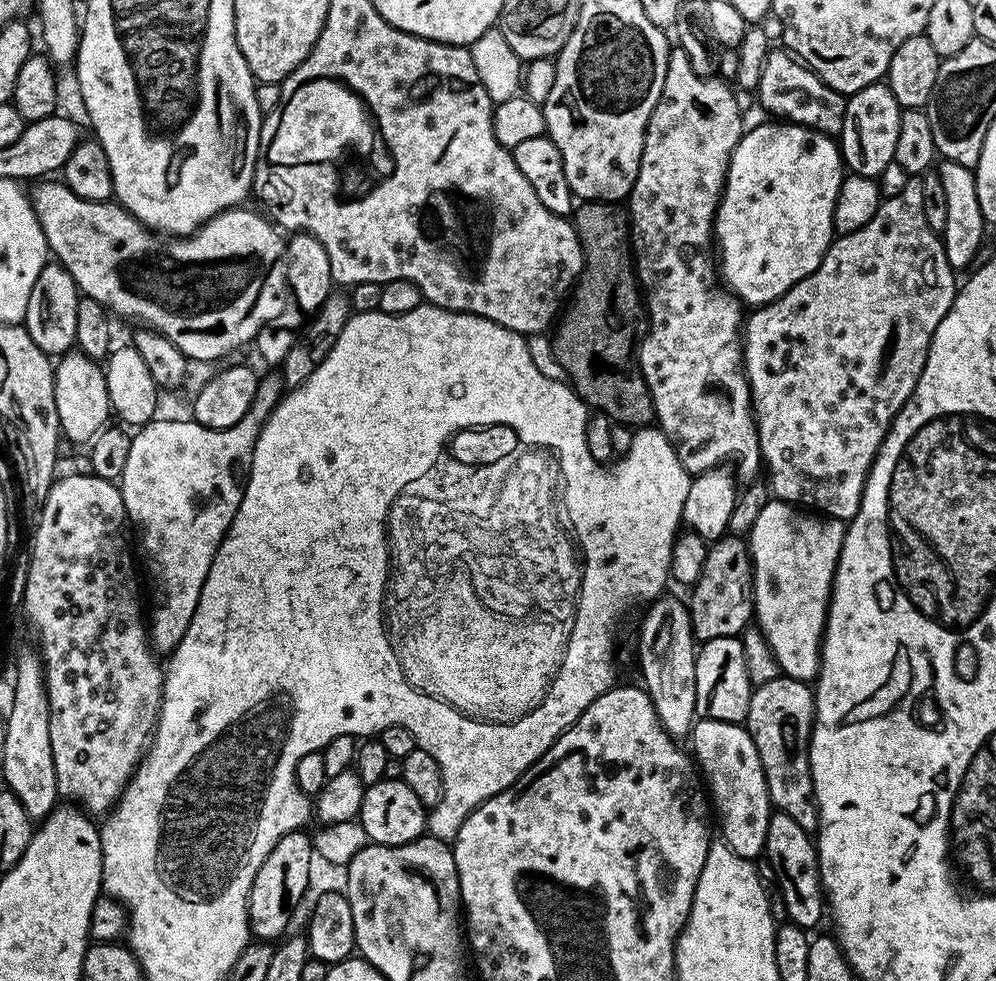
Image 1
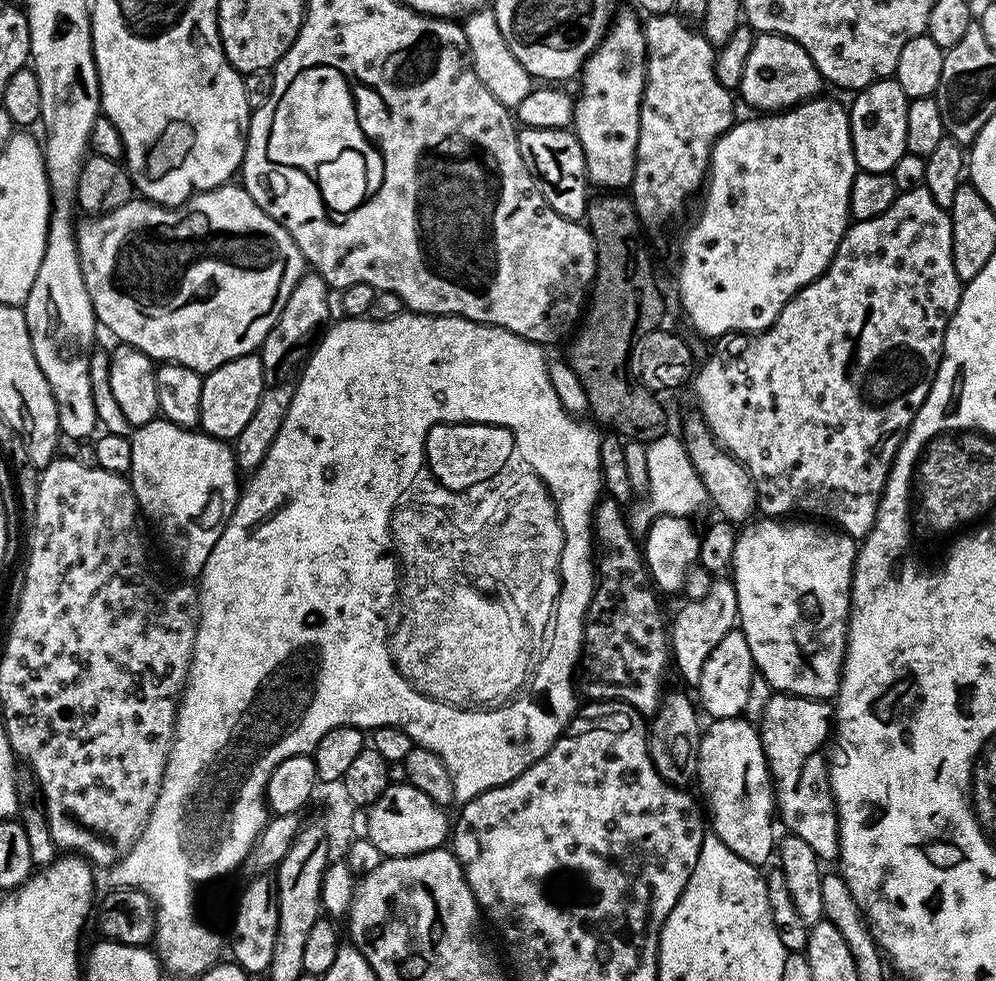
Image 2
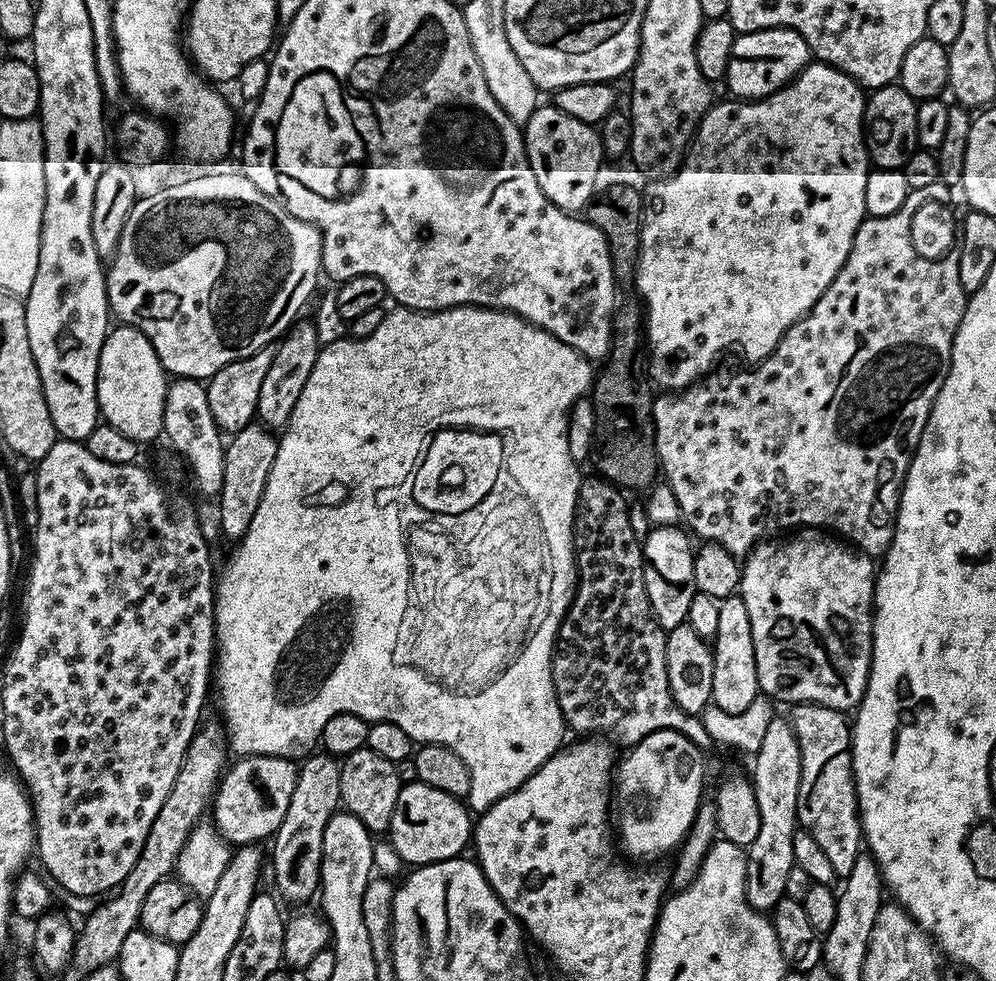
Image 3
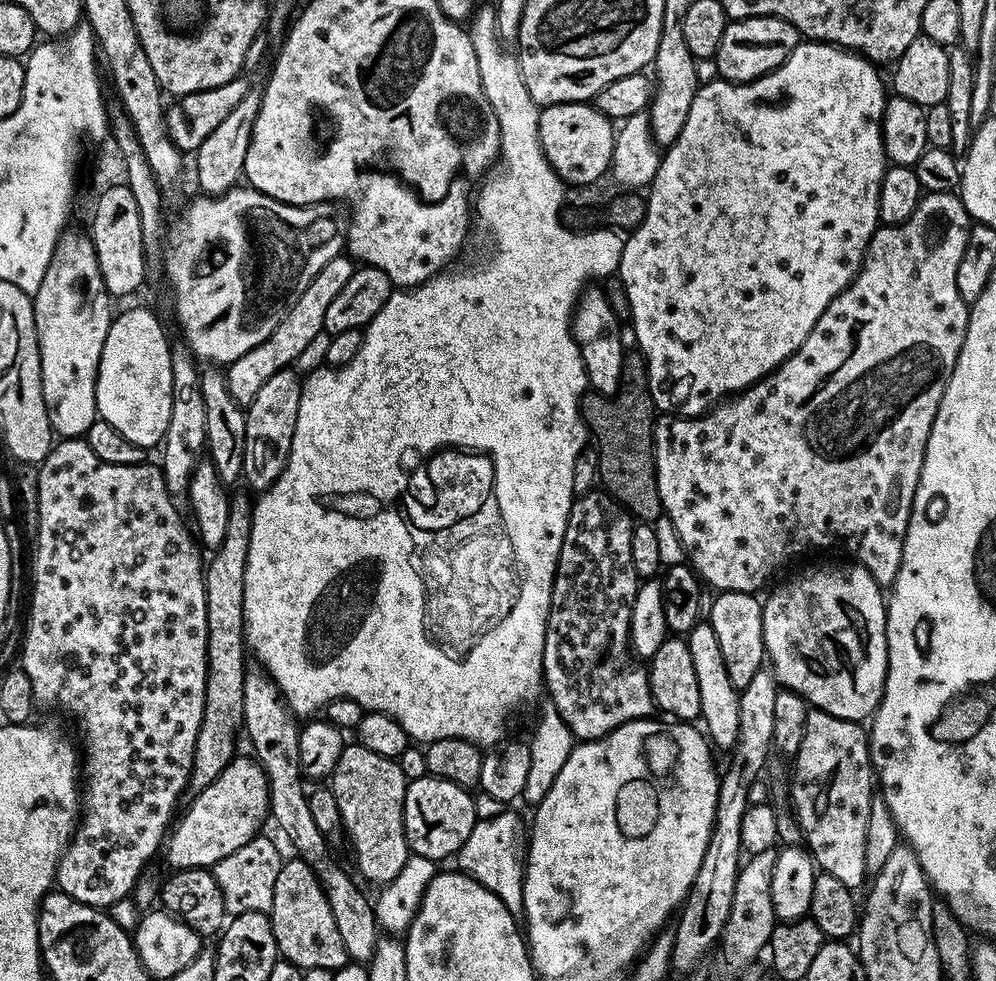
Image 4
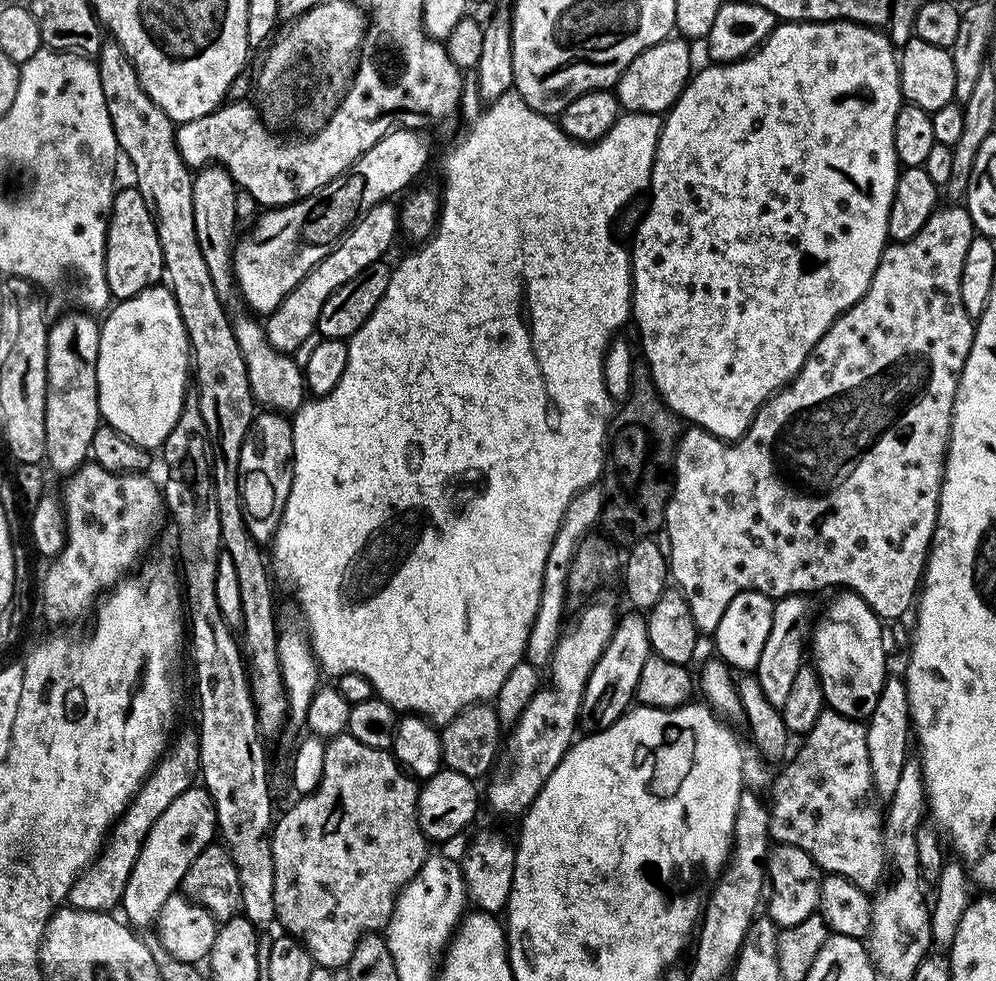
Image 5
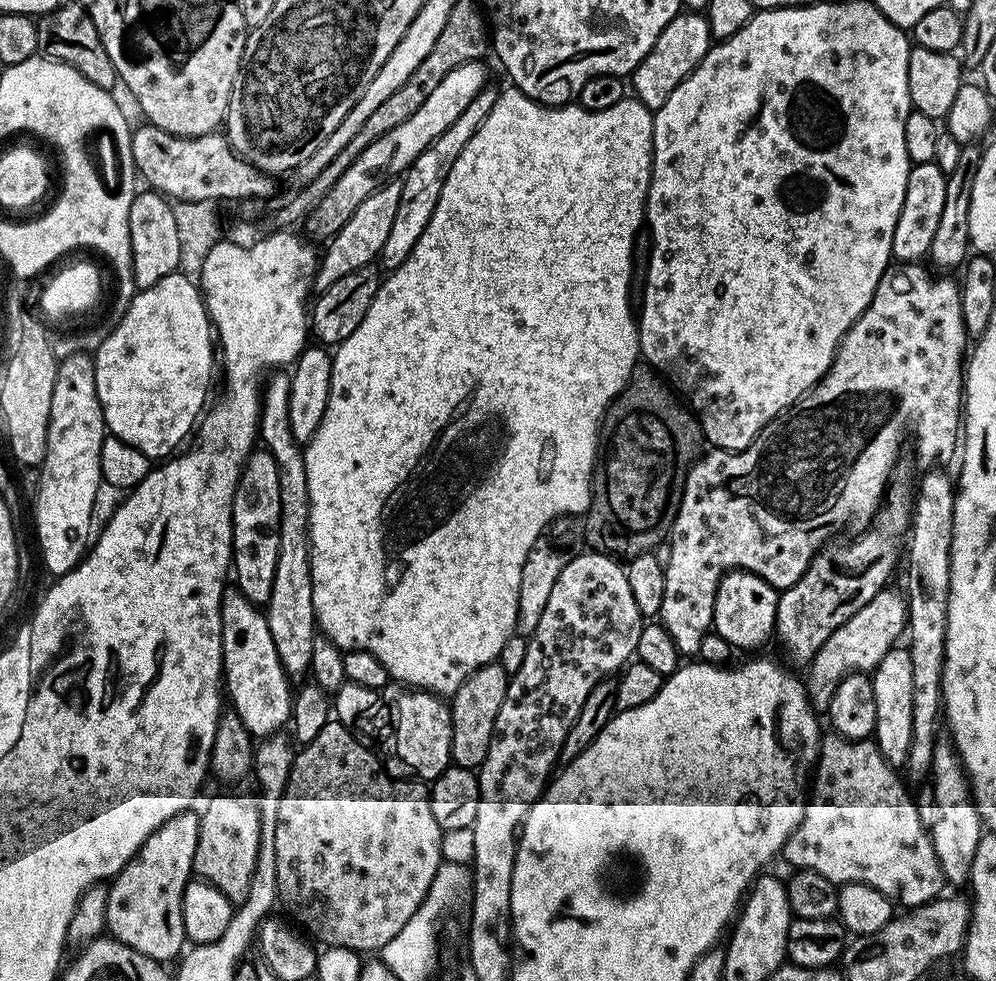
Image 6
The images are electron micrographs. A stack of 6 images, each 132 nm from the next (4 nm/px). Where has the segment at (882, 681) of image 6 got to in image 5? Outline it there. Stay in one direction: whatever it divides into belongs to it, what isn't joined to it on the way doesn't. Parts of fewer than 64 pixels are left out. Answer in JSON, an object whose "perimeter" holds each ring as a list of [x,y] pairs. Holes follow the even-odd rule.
{"perimeter":[[[892,674],[885,679],[882,694],[878,694],[878,706],[874,706],[874,714],[870,714],[866,721],[866,750],[870,754],[870,774],[877,801],[887,802],[894,798],[902,778],[902,766],[906,766],[910,758],[908,740],[910,744],[908,691],[903,679]]]}

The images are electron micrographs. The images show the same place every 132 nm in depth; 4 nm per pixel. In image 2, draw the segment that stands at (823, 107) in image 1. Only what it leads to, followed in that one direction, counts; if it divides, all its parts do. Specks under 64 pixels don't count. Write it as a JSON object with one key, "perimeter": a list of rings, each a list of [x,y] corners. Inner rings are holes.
{"perimeter":[[[771,34],[757,35],[754,46],[750,46],[750,55],[746,57],[746,70],[742,70],[742,82],[738,89],[740,95],[752,108],[760,108],[761,113],[775,114],[781,110],[796,107],[819,97],[822,77],[814,66],[810,54],[798,42],[788,36]]]}

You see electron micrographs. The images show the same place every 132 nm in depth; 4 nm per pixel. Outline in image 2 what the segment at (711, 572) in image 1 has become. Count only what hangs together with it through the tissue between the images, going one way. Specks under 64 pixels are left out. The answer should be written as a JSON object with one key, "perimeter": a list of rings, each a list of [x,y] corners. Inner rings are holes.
{"perimeter":[[[713,579],[710,594],[697,600],[685,599],[684,605],[676,612],[676,617],[670,620],[670,660],[680,671],[680,676],[692,686],[699,685],[702,678],[702,666],[706,666],[706,658],[714,654],[718,642],[726,638],[738,624],[738,594],[731,579]]]}

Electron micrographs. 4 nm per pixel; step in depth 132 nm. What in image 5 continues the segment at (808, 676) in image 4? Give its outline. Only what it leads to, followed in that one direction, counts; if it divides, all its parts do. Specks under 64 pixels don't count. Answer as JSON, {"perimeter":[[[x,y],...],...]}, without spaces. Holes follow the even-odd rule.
{"perimeter":[[[840,590],[828,604],[824,617],[815,621],[810,633],[810,660],[814,665],[824,703],[851,720],[867,721],[878,706],[878,694],[889,675],[888,656],[884,653],[882,621],[866,606],[859,594]]]}

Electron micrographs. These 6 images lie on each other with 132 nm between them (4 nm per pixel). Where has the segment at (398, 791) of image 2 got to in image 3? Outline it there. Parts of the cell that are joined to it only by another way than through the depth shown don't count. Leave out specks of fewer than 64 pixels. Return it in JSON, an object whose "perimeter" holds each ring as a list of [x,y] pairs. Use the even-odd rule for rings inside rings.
{"perimeter":[[[417,782],[415,784],[401,784],[398,802],[394,802],[394,814],[390,818],[390,826],[386,836],[405,865],[419,866],[457,859],[463,853],[460,851],[464,847],[466,849],[469,847],[473,827],[473,817],[461,797],[445,794],[443,790],[434,790],[434,786],[426,786]]]}

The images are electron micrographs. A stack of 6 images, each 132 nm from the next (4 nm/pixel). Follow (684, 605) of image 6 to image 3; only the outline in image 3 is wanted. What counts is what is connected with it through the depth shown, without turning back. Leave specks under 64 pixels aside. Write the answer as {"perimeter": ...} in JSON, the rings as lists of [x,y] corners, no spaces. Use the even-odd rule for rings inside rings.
{"perimeter":[[[943,182],[926,186],[922,190],[911,190],[906,202],[902,202],[902,210],[864,219],[854,234],[850,254],[842,270],[838,270],[834,282],[826,286],[822,298],[814,302],[812,309],[798,322],[794,322],[790,330],[786,330],[775,350],[759,361],[753,367],[756,368],[753,372],[740,372],[733,380],[719,380],[716,374],[709,374],[704,379],[697,380],[691,388],[677,391],[675,394],[660,394],[664,396],[657,395],[653,399],[652,417],[656,431],[658,468],[670,490],[674,490],[674,498],[678,498],[683,523],[690,529],[693,537],[701,536],[701,541],[717,543],[735,558],[744,558],[765,538],[785,530],[799,529],[796,528],[799,524],[809,524],[809,529],[831,530],[839,534],[867,556],[883,557],[894,538],[894,521],[900,505],[900,491],[904,488],[904,479],[912,455],[915,454],[922,438],[922,430],[938,398],[938,390],[942,390],[942,382],[950,370],[954,334],[962,322],[964,307],[968,305],[969,293],[964,291],[962,278],[958,278],[962,220],[944,205],[948,200],[948,192],[949,185]]]}

